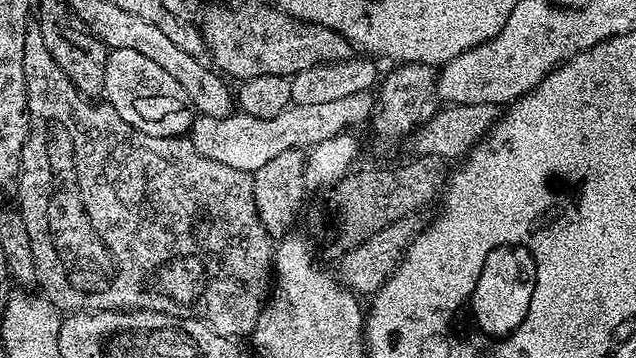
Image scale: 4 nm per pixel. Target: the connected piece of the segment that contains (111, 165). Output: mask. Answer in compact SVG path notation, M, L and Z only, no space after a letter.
M37 22L28 23L26 33L24 34L24 82L26 83L26 111L30 113L30 133L22 151L22 166L16 181L16 193L18 192L16 204L24 218L24 226L28 226L28 242L32 242L32 258L36 262L36 284L37 287L42 287L40 289L41 295L49 300L58 309L59 313L62 314L69 314L71 312L165 312L167 316L178 316L181 320L203 320L204 323L210 325L214 331L222 336L231 338L249 337L253 333L262 309L266 307L267 299L272 292L272 265L274 263L275 250L272 237L266 233L264 222L260 222L258 217L256 194L252 194L253 175L244 170L236 170L236 166L224 166L224 162L216 162L212 158L206 158L204 154L200 154L195 150L194 144L188 138L144 134L140 130L128 126L128 122L124 122L124 118L120 118L120 114L116 114L116 110L111 104L91 102L76 90L76 86L72 86L72 82L60 70L60 66L56 66L56 58L52 58L52 54L48 54L48 46L44 46L44 34Z

